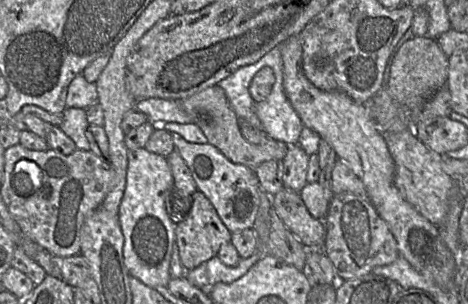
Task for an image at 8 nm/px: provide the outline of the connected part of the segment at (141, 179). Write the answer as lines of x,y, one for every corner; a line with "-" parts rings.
146,148
128,149
126,184
118,217
124,236
124,263
133,277
154,288
166,287
172,278
170,265
175,243
175,226
168,216
174,180
167,158

